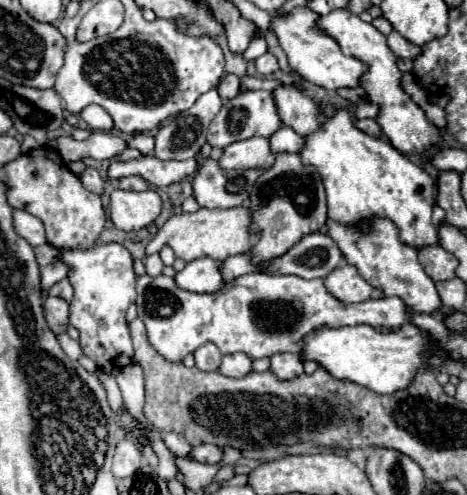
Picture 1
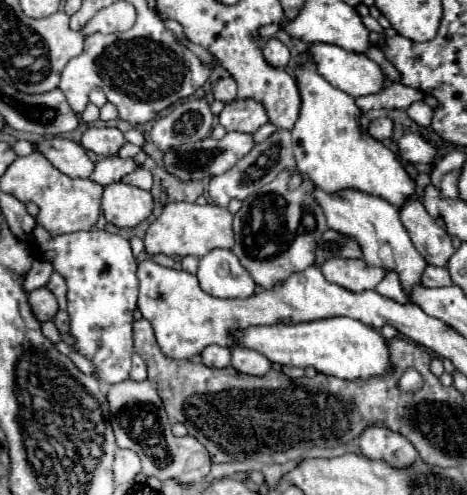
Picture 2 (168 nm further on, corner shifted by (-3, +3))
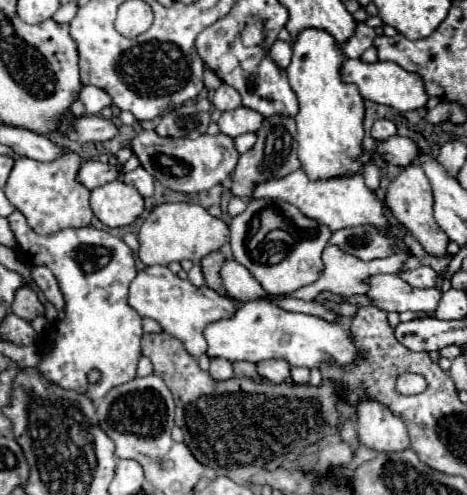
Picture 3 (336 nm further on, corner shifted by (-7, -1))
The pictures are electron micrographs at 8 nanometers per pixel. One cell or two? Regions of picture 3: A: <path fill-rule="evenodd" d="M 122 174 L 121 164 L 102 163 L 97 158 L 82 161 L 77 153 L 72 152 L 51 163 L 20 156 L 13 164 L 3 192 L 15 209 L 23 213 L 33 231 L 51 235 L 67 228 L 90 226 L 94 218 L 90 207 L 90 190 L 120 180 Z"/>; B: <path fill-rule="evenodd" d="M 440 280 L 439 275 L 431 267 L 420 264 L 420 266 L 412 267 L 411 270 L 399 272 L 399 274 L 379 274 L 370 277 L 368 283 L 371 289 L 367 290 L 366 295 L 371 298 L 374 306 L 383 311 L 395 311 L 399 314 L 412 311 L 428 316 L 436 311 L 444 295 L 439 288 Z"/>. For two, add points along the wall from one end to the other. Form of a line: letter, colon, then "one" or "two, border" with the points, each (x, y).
A: two, border (82, 161), (76, 173), (76, 178), (90, 189)
B: two, border (398, 276), (415, 287), (438, 286)

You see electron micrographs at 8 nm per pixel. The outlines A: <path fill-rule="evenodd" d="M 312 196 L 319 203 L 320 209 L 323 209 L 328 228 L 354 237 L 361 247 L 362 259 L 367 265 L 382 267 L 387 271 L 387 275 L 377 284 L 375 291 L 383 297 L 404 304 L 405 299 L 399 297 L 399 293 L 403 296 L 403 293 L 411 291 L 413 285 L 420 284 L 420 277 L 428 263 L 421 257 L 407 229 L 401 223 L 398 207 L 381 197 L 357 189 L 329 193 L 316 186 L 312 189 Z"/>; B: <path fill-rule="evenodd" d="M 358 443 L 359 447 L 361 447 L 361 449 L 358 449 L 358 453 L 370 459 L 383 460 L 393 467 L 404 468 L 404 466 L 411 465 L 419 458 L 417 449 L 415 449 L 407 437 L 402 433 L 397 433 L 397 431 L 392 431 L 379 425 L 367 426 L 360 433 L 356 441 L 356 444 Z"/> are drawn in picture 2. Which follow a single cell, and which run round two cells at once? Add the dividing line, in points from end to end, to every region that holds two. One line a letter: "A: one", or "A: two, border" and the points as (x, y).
A: two, border (387, 272), (389, 270), (396, 272), (400, 288), (403, 292)
B: one

